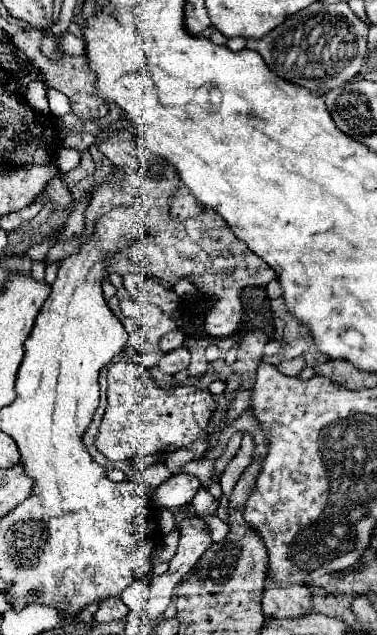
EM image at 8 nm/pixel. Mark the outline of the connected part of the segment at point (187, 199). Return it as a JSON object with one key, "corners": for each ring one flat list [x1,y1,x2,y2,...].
{"corners":[[180,187,180,189,174,193,170,217,172,217,172,219,178,219,178,221,184,221,186,217,196,217,198,213,200,213,198,201,196,201,184,187]]}

